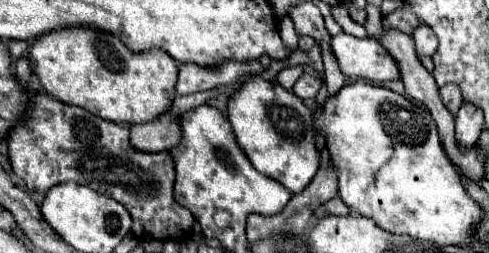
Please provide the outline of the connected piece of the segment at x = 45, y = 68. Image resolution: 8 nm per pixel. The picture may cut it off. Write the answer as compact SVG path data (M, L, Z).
M76 25L44 33L34 39L26 57L48 95L118 125L148 123L164 113L174 99L178 63L166 51L134 53L116 35L98 31L98 27Z

